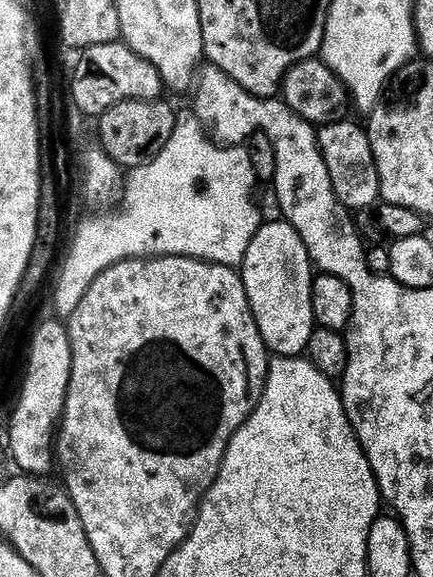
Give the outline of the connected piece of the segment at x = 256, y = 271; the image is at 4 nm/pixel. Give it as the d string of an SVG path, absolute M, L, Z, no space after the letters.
M275 218L275 223L263 222L240 268L242 284L248 293L248 305L254 314L260 337L266 342L267 352L275 356L301 356L310 346L315 329L312 309L312 285L316 268L296 229L285 219Z

